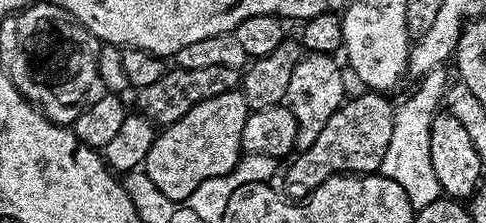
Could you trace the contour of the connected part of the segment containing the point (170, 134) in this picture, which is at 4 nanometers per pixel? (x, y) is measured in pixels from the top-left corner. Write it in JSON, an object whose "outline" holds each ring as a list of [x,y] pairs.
{"outline":[[[242,91],[217,94],[205,102],[197,102],[185,118],[166,125],[156,135],[145,161],[145,171],[153,185],[170,200],[185,200],[209,178],[228,176],[239,165],[243,143],[241,134],[249,115]]]}

